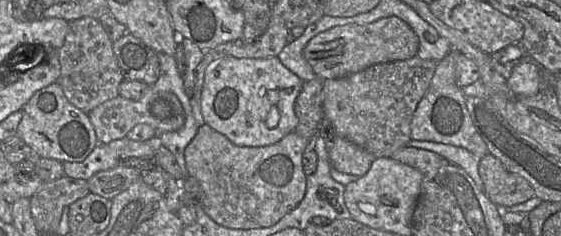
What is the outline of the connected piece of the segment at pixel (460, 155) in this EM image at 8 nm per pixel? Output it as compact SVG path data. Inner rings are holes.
M411 139L407 142L407 146L437 153L447 160L455 163L464 171L466 171L473 179L477 187L484 192L484 185L478 172L478 166L481 157L474 155L473 153L462 147L431 141L417 141Z

